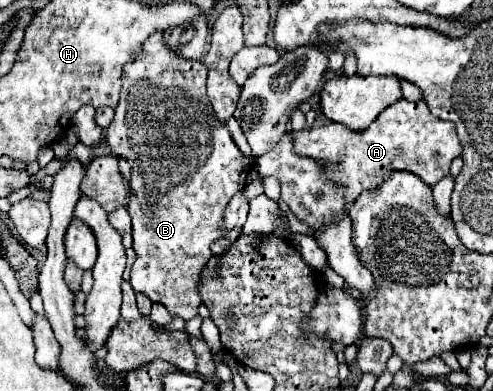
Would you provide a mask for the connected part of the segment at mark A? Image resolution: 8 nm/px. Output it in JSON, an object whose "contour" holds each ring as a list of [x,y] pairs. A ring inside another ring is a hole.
{"contour":[[[399,99],[391,103],[381,115],[361,133],[349,131],[347,127],[339,123],[329,123],[323,127],[313,127],[313,129],[301,129],[301,131],[291,131],[291,141],[293,141],[293,151],[301,157],[311,157],[315,161],[325,163],[327,177],[337,183],[337,187],[345,187],[345,201],[353,203],[361,191],[365,189],[377,189],[379,183],[385,183],[393,171],[409,171],[423,179],[429,187],[433,187],[437,181],[441,181],[445,175],[449,175],[451,161],[461,155],[461,143],[455,131],[455,125],[451,121],[443,121],[435,115],[431,115],[427,103],[423,101],[407,101]]]}

